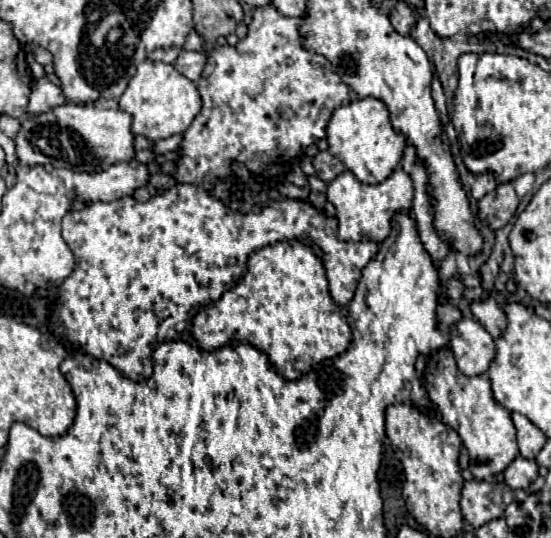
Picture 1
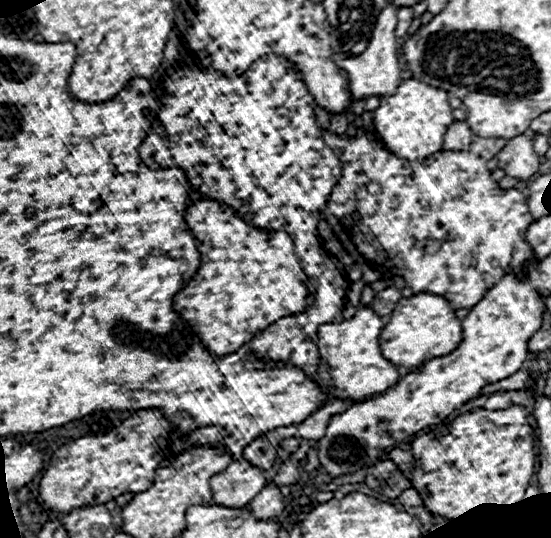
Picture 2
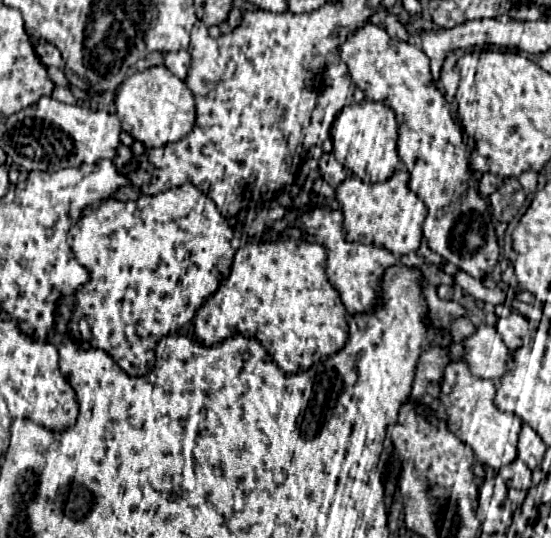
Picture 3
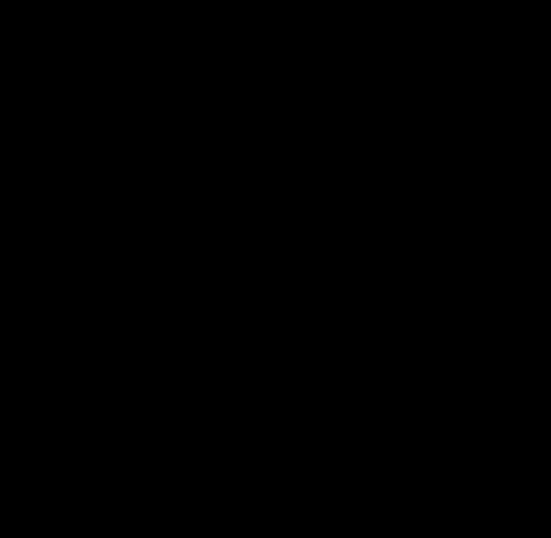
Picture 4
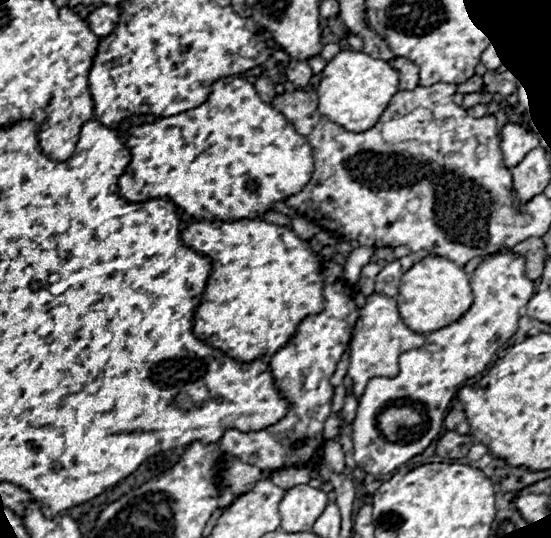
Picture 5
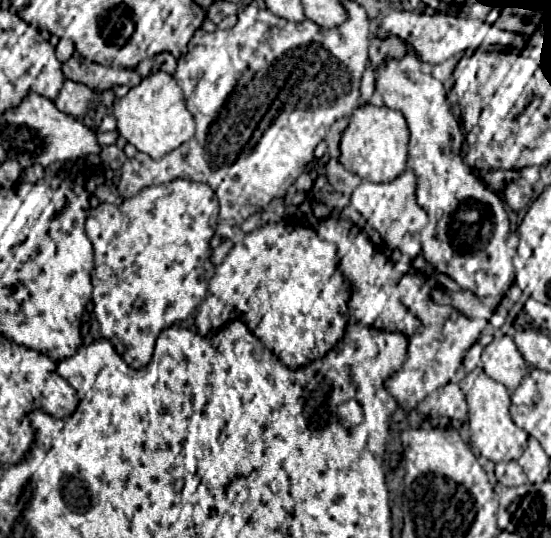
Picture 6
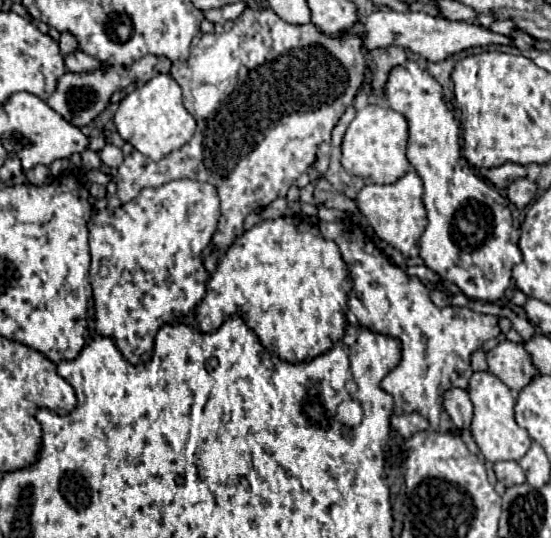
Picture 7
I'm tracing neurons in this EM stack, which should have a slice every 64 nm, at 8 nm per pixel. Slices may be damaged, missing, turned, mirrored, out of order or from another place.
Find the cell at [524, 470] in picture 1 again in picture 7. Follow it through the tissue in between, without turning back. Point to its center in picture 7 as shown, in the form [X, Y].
[510, 473]

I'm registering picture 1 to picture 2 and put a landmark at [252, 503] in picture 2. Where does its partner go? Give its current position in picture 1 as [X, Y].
[500, 340]

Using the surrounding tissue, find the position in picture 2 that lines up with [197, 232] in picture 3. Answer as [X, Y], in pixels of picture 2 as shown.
[296, 185]

